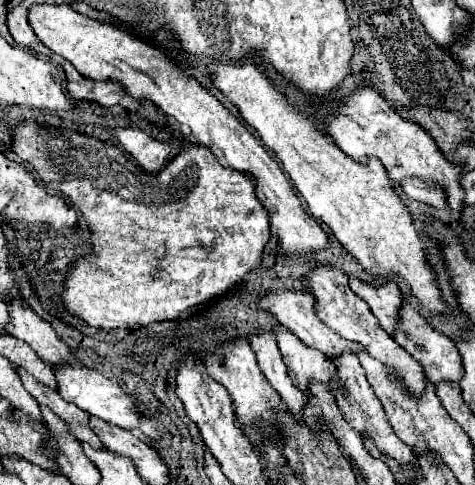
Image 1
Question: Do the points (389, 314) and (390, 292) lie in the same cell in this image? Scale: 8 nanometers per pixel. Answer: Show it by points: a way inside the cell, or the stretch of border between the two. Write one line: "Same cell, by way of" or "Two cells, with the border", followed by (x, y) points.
Same cell, by way of (389, 303)

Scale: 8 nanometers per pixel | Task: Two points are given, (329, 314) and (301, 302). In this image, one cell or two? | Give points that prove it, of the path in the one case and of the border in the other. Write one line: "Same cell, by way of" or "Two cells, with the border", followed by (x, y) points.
Two cells, with the border (309, 291), (314, 295), (316, 312), (319, 319), (329, 329), (335, 331), (337, 335), (343, 337), (343, 339), (356, 341), (357, 343)

